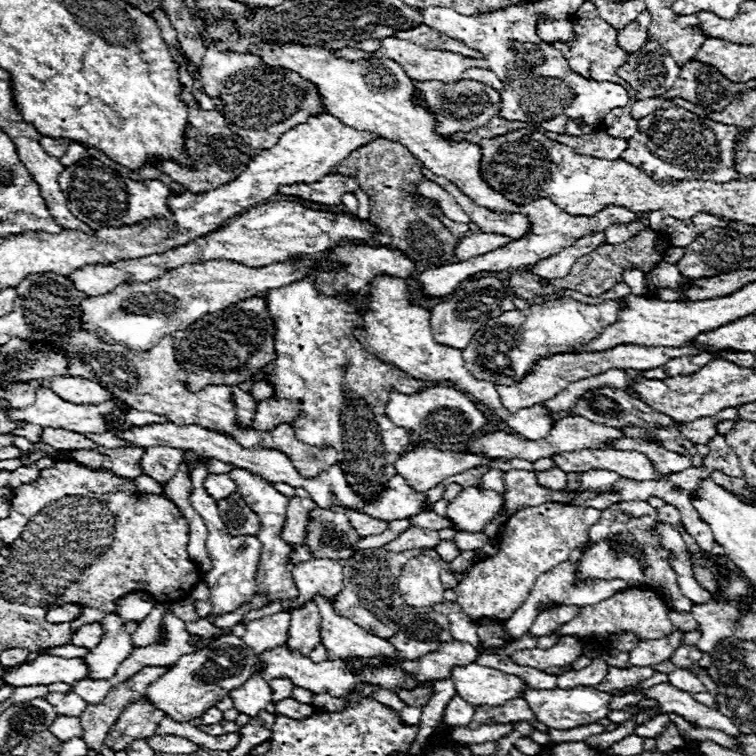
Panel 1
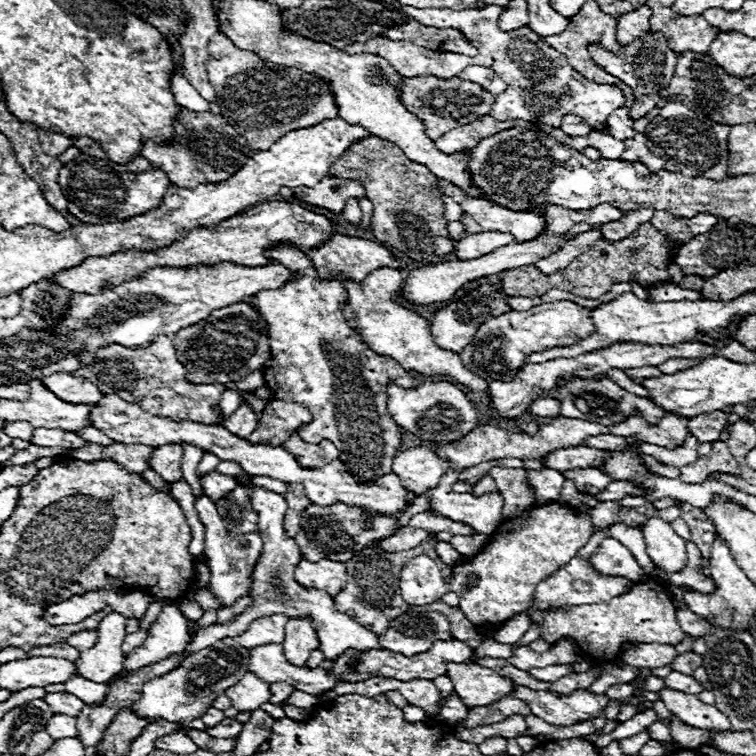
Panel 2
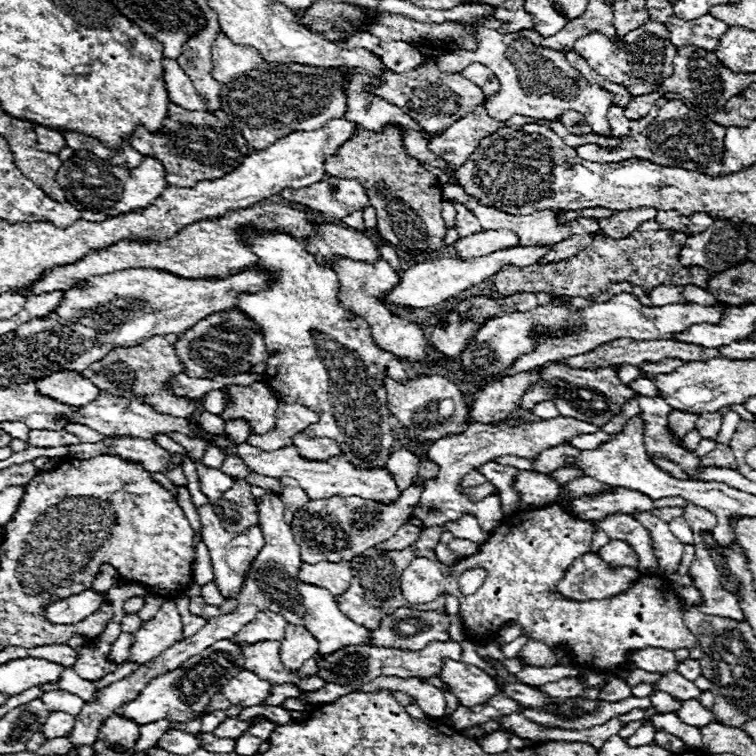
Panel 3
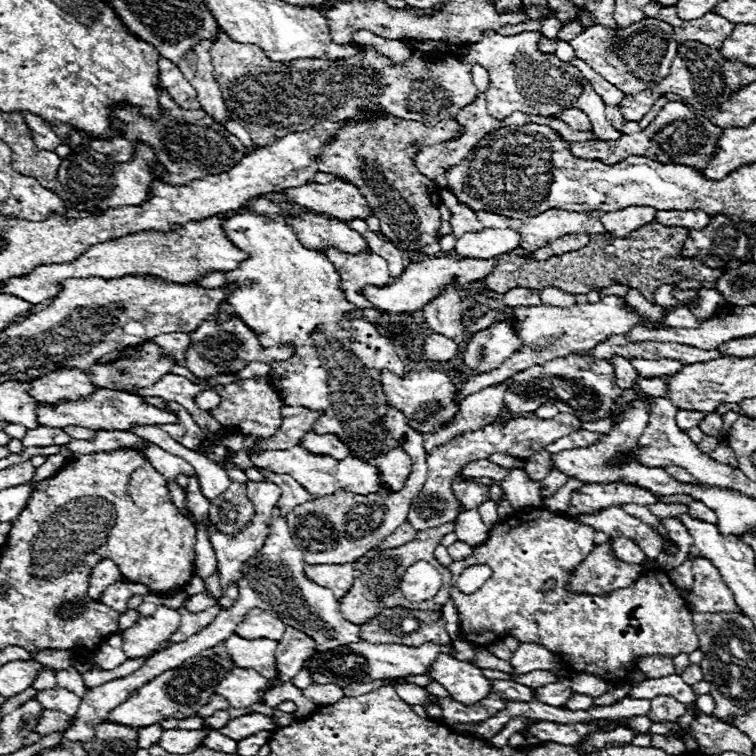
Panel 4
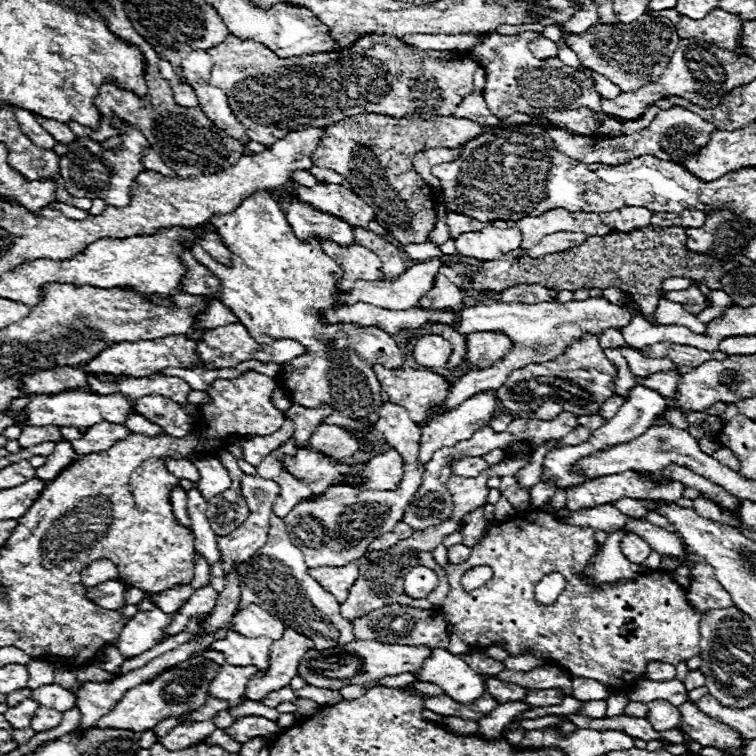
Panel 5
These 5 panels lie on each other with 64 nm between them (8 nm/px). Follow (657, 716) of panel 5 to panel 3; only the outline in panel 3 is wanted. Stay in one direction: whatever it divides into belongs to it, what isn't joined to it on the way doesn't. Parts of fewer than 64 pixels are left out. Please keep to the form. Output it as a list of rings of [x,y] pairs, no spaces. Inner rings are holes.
[[[660,690],[652,692],[650,700],[658,712],[676,712],[678,710],[678,702],[672,700],[672,696],[668,692],[660,692]]]

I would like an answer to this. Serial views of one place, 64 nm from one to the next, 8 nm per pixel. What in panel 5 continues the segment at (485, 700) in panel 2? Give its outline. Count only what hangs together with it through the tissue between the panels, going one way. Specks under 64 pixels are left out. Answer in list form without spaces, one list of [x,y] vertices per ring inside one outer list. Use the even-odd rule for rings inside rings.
[[[434,648],[432,658],[424,662],[424,670],[420,670],[418,678],[422,682],[438,684],[444,694],[460,704],[470,704],[486,692],[484,678],[474,672],[462,658],[442,648]]]

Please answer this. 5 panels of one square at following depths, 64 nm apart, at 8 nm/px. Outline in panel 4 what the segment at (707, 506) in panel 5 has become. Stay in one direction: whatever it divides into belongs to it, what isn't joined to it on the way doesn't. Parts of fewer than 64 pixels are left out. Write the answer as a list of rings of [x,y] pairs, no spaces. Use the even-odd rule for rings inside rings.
[[[695,500],[689,503],[688,514],[690,514],[692,518],[696,518],[696,520],[702,520],[702,522],[712,522],[712,524],[716,524],[716,520],[718,520],[713,510],[710,510],[710,508],[702,502]]]

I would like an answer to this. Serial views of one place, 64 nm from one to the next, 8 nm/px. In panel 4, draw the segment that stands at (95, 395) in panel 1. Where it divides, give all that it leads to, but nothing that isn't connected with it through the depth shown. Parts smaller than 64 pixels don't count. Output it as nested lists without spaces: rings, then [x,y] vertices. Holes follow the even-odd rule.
[[[64,368],[56,370],[52,374],[46,374],[42,378],[36,378],[32,382],[30,394],[36,400],[42,402],[80,402],[88,400],[94,394],[96,386],[90,382],[90,378],[76,368]]]

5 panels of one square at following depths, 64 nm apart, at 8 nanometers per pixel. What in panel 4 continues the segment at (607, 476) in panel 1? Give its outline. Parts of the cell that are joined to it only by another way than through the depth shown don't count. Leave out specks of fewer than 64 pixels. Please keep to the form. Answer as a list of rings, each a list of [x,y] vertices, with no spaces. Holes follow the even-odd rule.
[[[552,470],[552,472],[542,480],[542,484],[544,484],[544,488],[546,488],[546,496],[554,496],[554,492],[556,492],[564,482],[568,482],[568,476],[566,476],[564,472],[560,472],[560,470]]]

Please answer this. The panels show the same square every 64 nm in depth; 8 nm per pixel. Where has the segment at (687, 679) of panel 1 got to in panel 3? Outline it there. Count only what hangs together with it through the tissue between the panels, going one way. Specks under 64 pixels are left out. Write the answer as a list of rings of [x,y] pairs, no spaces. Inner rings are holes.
[[[676,672],[664,674],[656,684],[658,684],[658,690],[664,690],[664,692],[668,692],[674,698],[680,698],[680,700],[698,698],[698,694],[702,692],[700,688],[694,686],[694,682],[686,680],[682,674],[676,674]]]

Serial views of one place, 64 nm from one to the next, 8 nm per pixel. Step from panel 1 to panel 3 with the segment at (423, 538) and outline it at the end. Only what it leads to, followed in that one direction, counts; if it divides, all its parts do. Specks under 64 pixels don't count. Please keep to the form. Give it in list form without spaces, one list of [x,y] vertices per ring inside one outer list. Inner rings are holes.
[[[404,524],[404,526],[400,526],[400,530],[392,538],[388,538],[388,542],[382,542],[376,548],[380,548],[380,550],[404,550],[404,548],[412,546],[420,538],[420,532],[422,530],[418,526]]]

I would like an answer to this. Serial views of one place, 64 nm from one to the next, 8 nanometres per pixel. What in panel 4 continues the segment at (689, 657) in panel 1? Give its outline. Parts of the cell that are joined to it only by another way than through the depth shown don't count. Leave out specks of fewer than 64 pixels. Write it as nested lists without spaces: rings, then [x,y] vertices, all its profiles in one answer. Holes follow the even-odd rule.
[[[690,664],[690,666],[686,666],[686,668],[684,668],[682,678],[684,678],[684,682],[688,682],[688,684],[692,686],[692,684],[700,682],[700,680],[704,678],[704,674],[702,674],[702,668],[700,668],[698,664]]]

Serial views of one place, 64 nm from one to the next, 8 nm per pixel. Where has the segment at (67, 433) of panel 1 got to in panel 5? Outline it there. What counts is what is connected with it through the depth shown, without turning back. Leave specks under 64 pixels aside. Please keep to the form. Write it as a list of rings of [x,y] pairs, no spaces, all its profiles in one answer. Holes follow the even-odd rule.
[[[24,426],[18,442],[22,448],[34,446],[34,444],[42,444],[42,442],[62,442],[62,434],[60,430],[56,430],[56,426]]]

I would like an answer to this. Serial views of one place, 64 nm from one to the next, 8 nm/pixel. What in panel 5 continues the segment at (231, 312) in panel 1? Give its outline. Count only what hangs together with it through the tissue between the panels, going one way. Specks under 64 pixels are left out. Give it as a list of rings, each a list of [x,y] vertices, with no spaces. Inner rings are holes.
[[[236,322],[236,324],[228,324],[228,326],[220,326],[220,328],[204,328],[202,340],[196,342],[196,354],[198,354],[200,362],[202,362],[202,368],[220,370],[220,368],[236,368],[240,362],[246,362],[246,360],[282,364],[282,362],[288,362],[292,358],[304,354],[304,346],[290,339],[272,342],[268,346],[260,346],[250,336],[250,332],[246,330],[246,326],[240,324],[240,322]],[[280,350],[282,350],[282,354],[280,354]]]

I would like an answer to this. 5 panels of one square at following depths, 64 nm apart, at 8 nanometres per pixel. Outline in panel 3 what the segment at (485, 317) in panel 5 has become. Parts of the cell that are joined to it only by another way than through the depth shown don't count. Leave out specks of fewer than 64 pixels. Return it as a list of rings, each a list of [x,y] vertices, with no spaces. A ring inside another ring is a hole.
[[[616,294],[608,302],[594,304],[588,308],[582,308],[580,314],[586,322],[586,328],[580,332],[570,332],[570,334],[560,334],[552,340],[542,340],[534,352],[520,356],[510,370],[506,370],[502,376],[508,374],[518,374],[520,370],[528,370],[532,366],[544,366],[546,362],[554,362],[560,358],[570,358],[578,354],[586,354],[606,342],[618,340],[618,338],[630,338],[630,340],[674,340],[674,334],[680,334],[688,330],[692,324],[718,324],[730,304],[714,304],[714,306],[704,306],[704,304],[666,304],[666,306],[644,306],[636,296],[632,294]]]

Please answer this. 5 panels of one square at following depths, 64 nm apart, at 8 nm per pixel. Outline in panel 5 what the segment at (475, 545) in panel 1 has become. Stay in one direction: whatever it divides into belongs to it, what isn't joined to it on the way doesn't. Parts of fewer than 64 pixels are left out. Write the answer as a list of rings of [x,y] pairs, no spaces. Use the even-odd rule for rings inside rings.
[[[456,544],[456,546],[448,548],[448,560],[450,560],[450,564],[464,562],[464,558],[468,558],[468,554],[470,554],[470,548],[464,546],[464,544]]]

